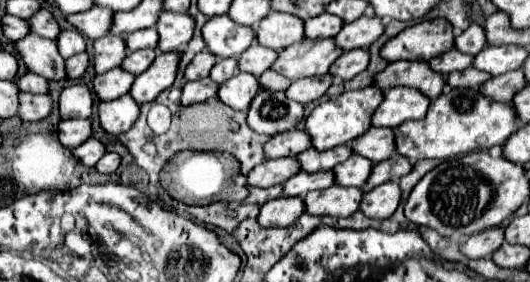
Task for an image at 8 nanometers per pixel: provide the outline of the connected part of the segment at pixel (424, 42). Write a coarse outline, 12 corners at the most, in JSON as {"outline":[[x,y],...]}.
{"outline":[[452,23],[406,27],[382,47],[386,61],[430,61],[452,47]]}

